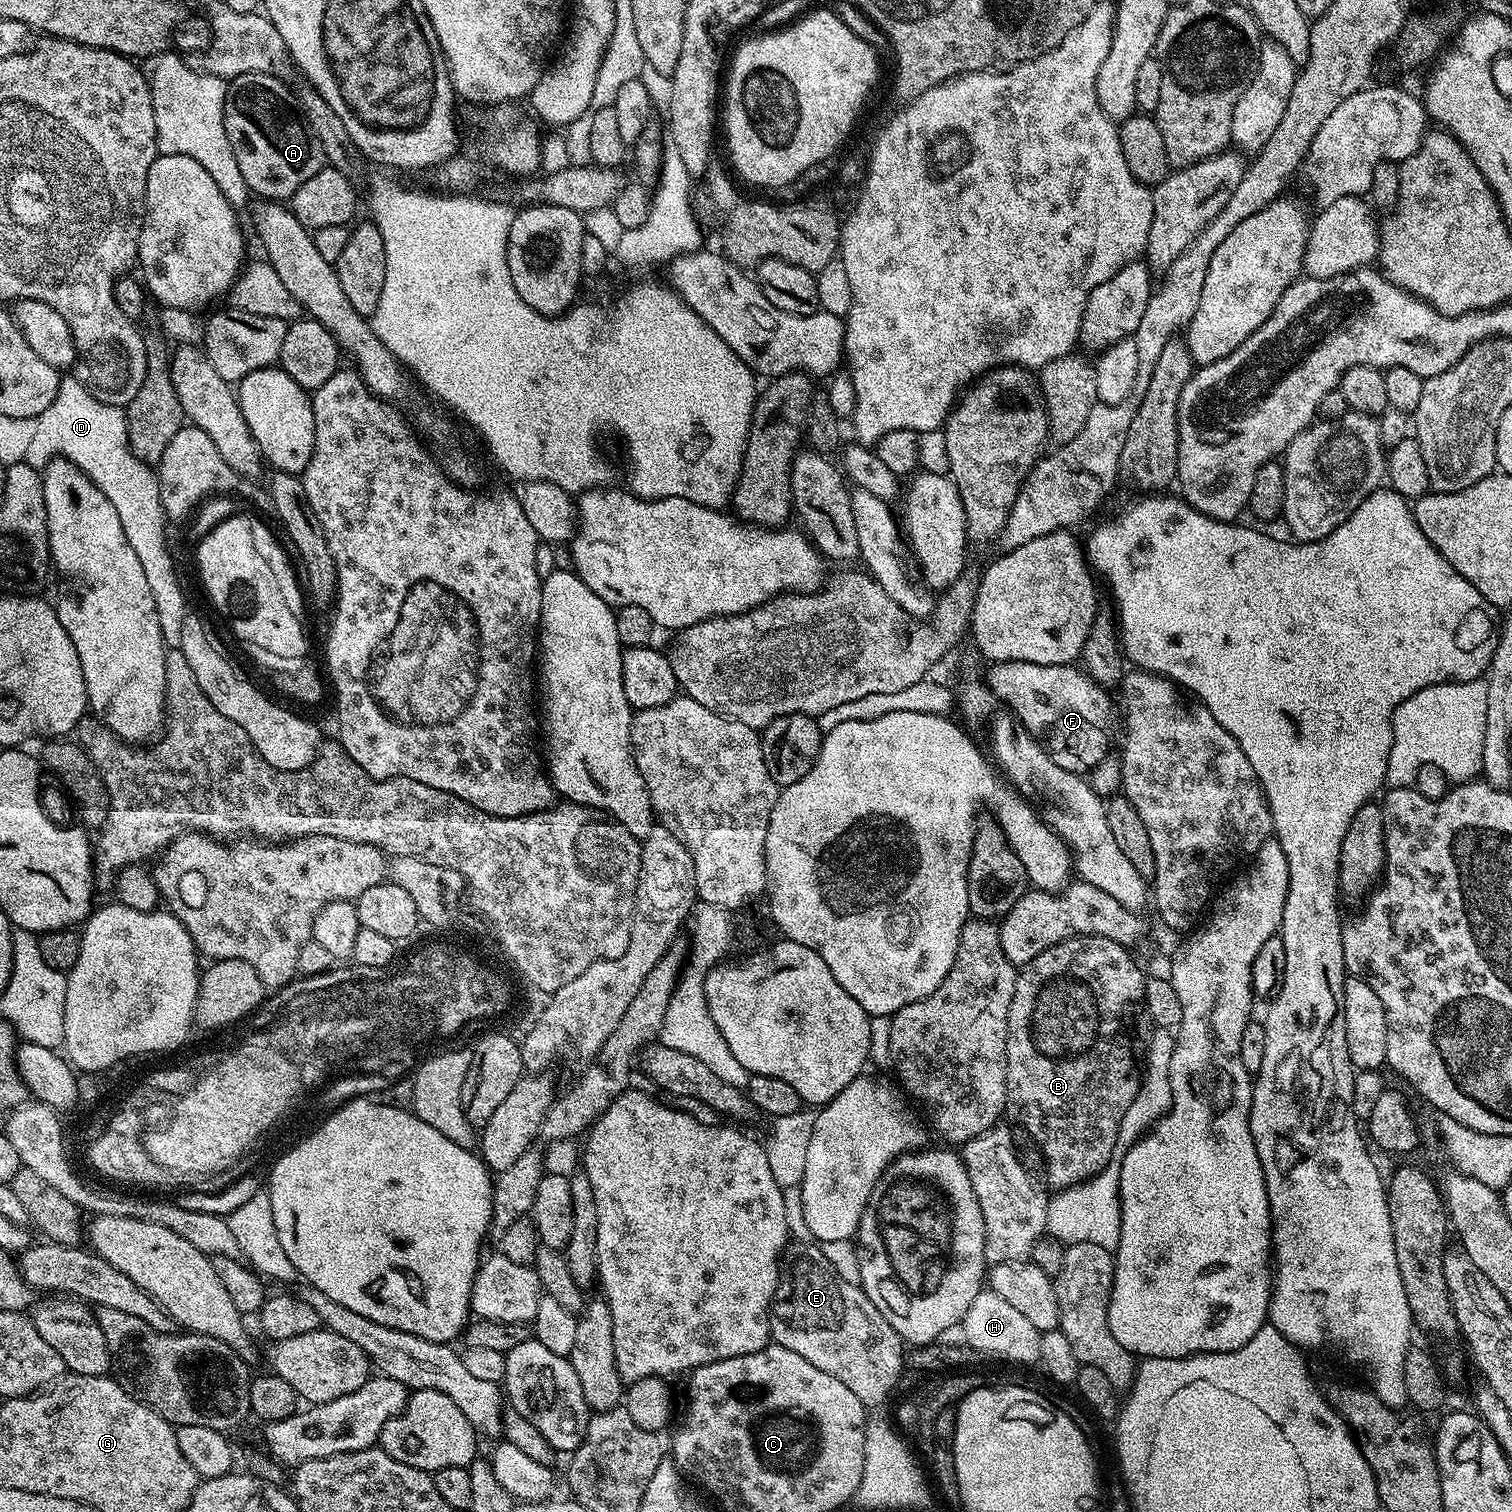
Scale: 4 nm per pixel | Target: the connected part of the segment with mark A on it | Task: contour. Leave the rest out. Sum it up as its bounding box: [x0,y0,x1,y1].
[224,72,326,202]

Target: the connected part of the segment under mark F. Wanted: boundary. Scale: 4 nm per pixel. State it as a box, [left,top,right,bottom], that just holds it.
[986,660,1112,774]

